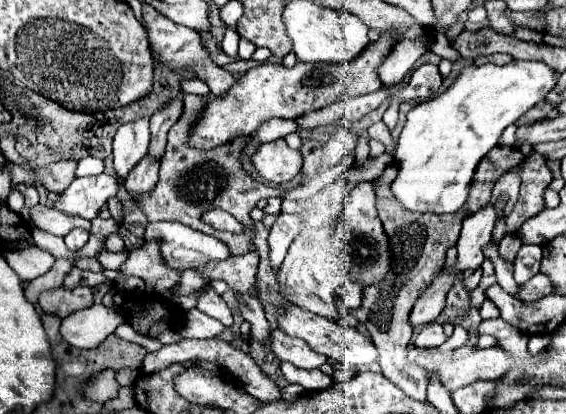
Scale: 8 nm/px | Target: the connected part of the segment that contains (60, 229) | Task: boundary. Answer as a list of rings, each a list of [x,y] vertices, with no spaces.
[[[42,204],[30,208],[30,218],[40,230],[56,234],[56,236],[66,236],[76,226],[80,226],[84,230],[90,230],[91,227],[90,220],[84,220],[84,218],[78,218],[78,216],[66,216],[66,214],[56,212],[48,206],[42,206]]]

